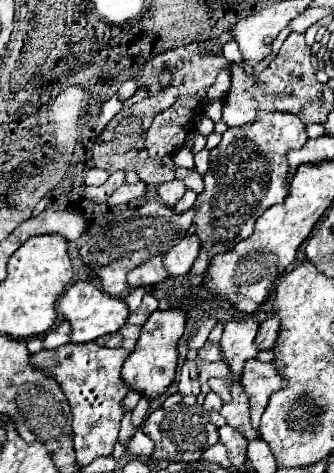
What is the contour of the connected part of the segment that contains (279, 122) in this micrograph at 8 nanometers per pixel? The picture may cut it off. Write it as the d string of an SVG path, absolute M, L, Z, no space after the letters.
M258 112L256 122L244 124L238 128L228 128L222 136L222 142L210 150L210 168L204 174L204 192L198 194L194 202L194 224L198 226L196 236L202 242L200 256L194 262L190 270L190 282L192 286L202 286L206 270L210 266L210 260L220 254L232 250L238 242L246 240L254 232L254 224L258 216L262 216L270 206L282 204L290 192L290 182L288 182L288 158L286 154L290 150L298 150L306 144L308 134L306 126L298 116L292 116L290 112Z

